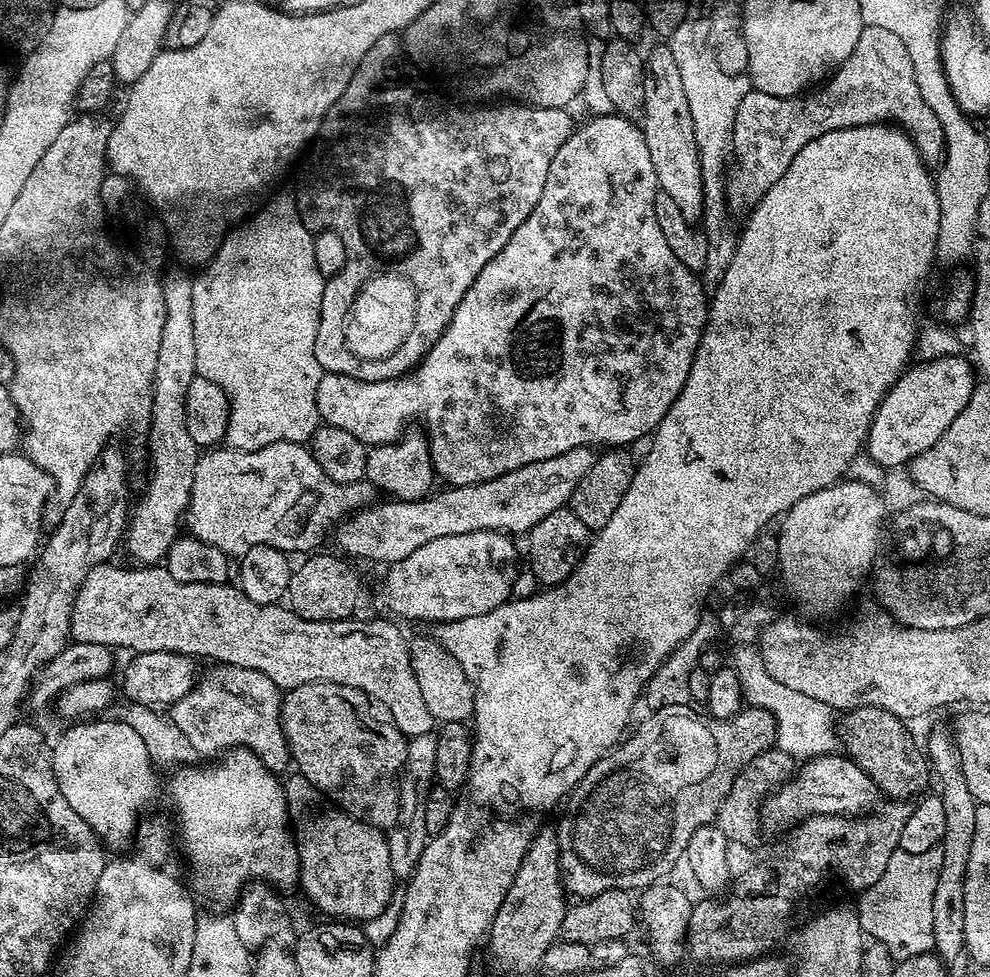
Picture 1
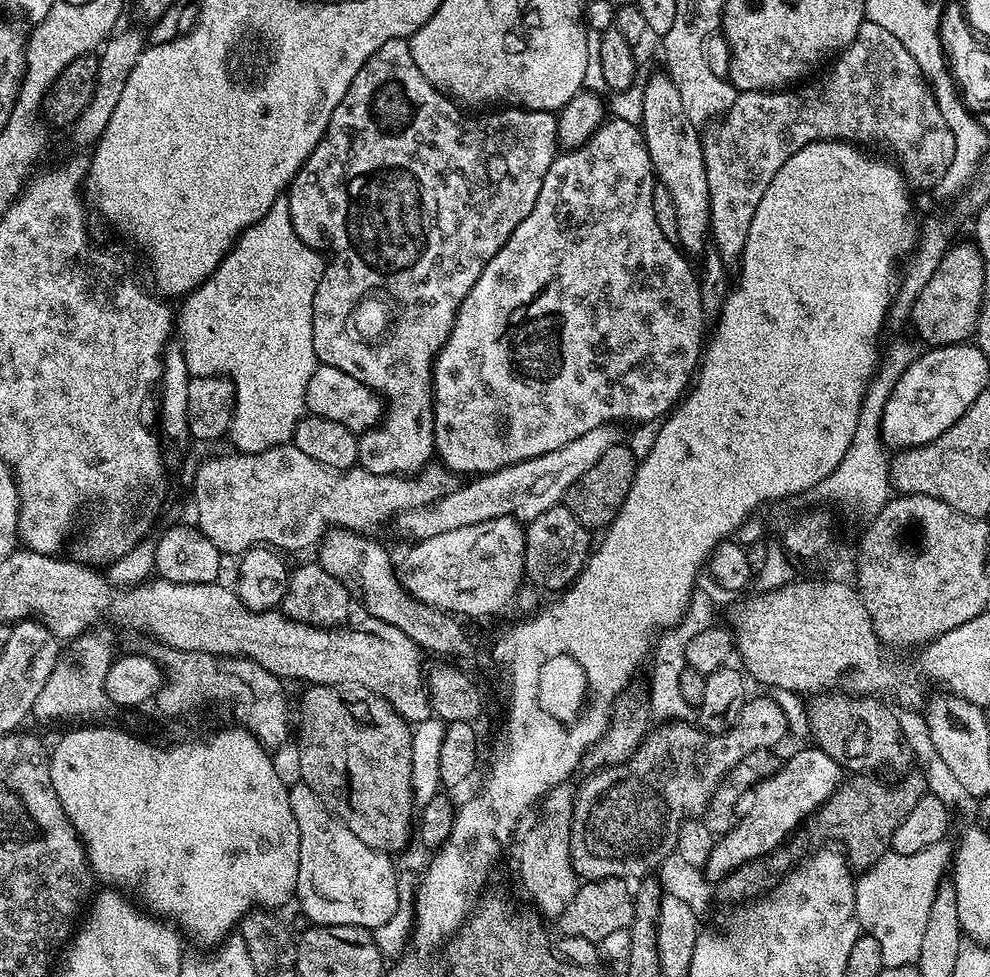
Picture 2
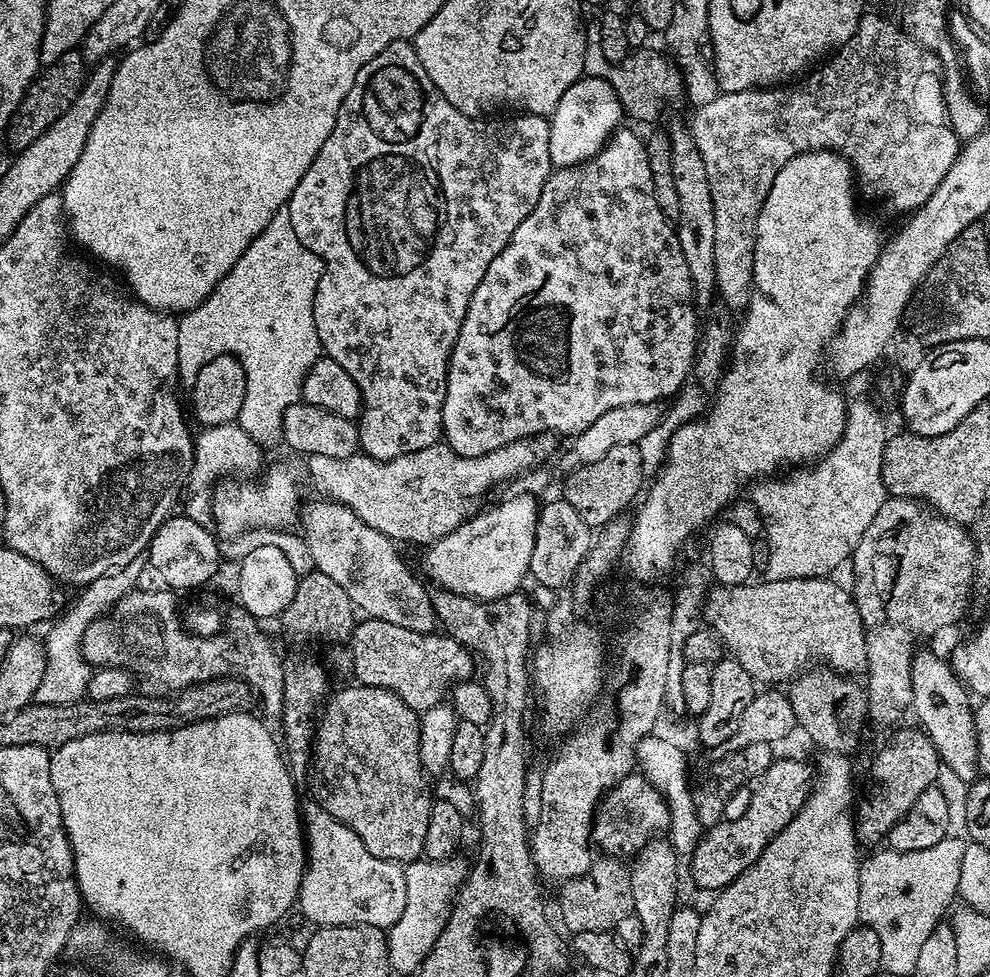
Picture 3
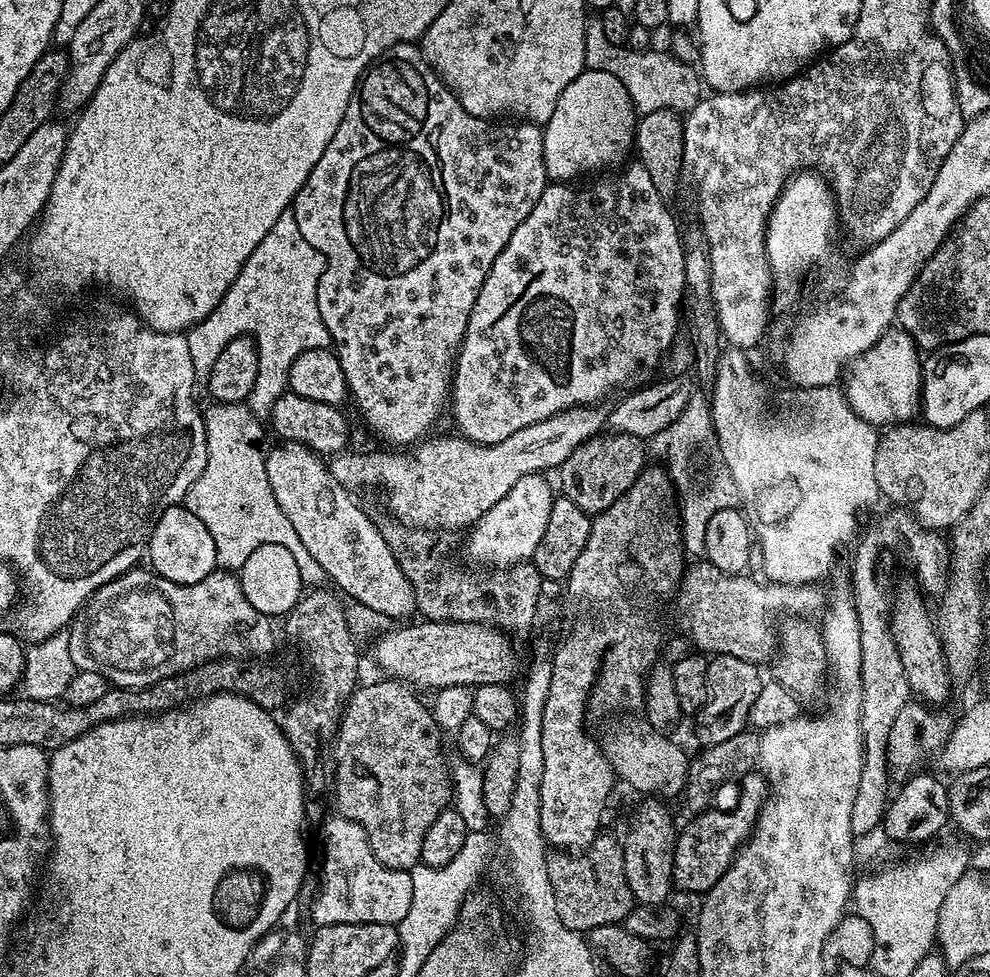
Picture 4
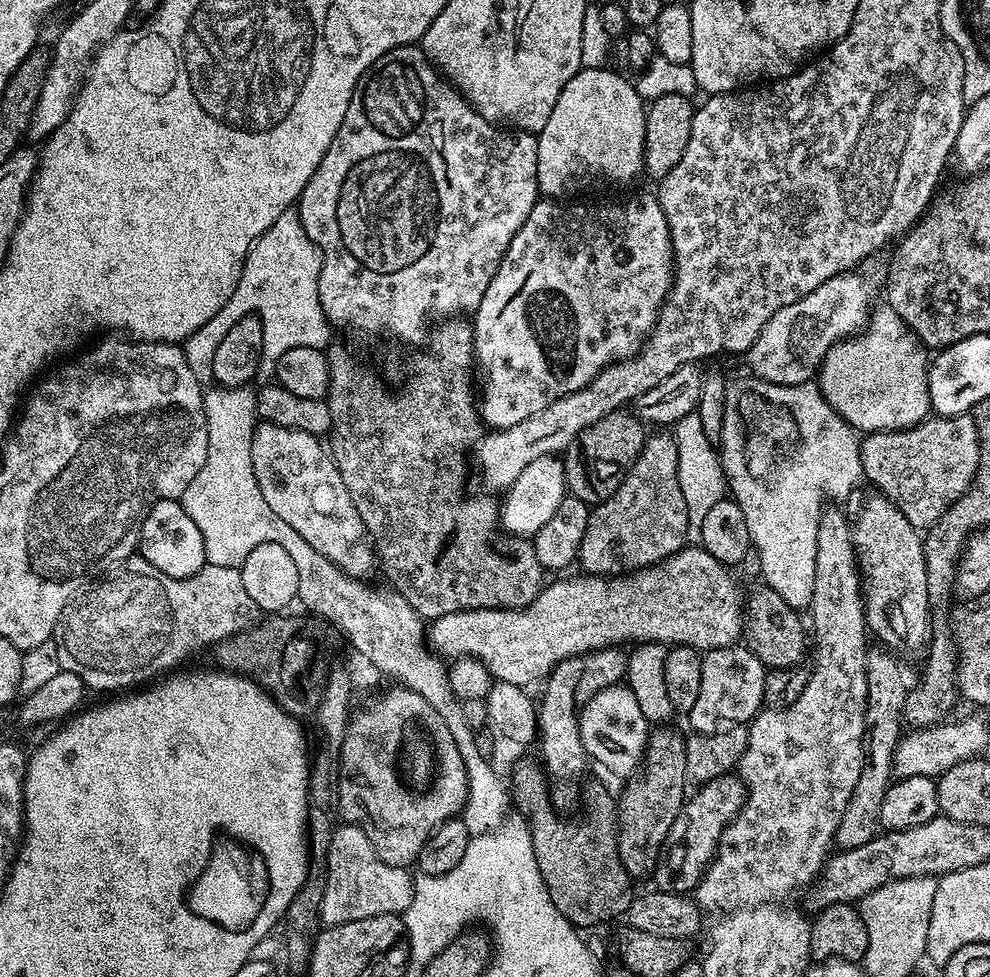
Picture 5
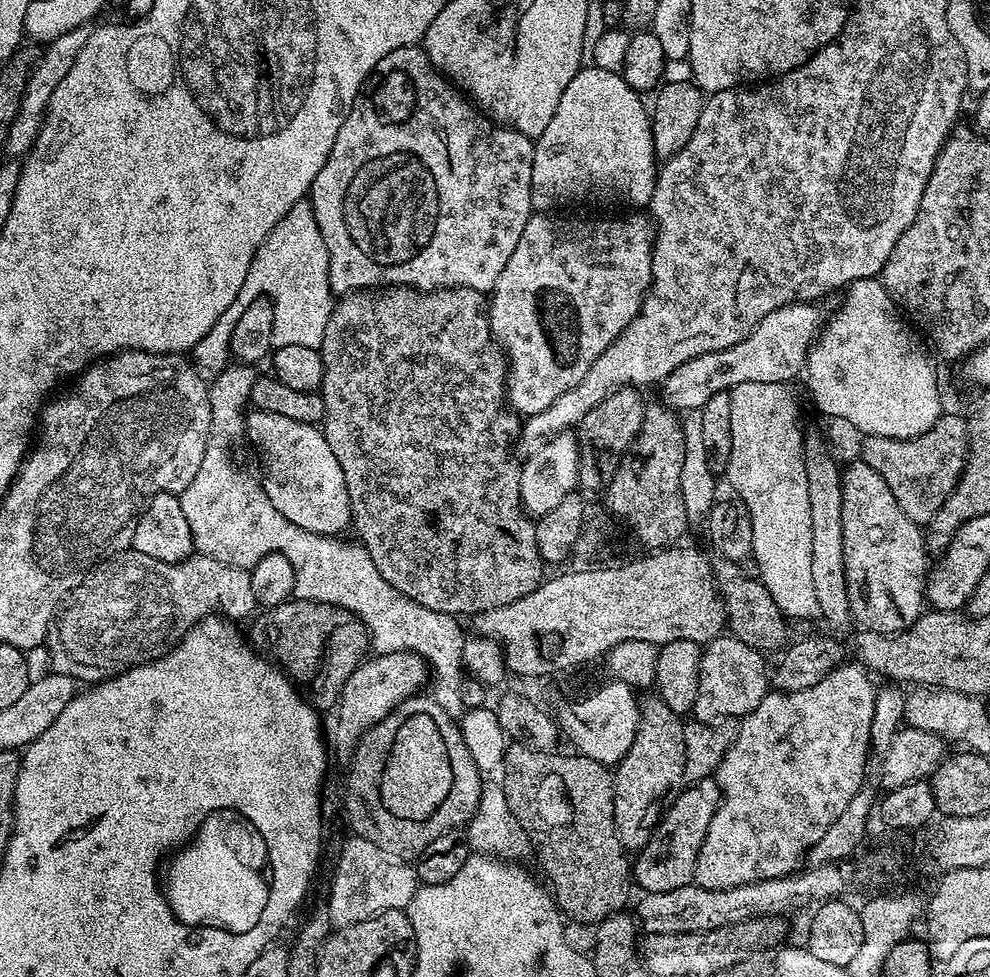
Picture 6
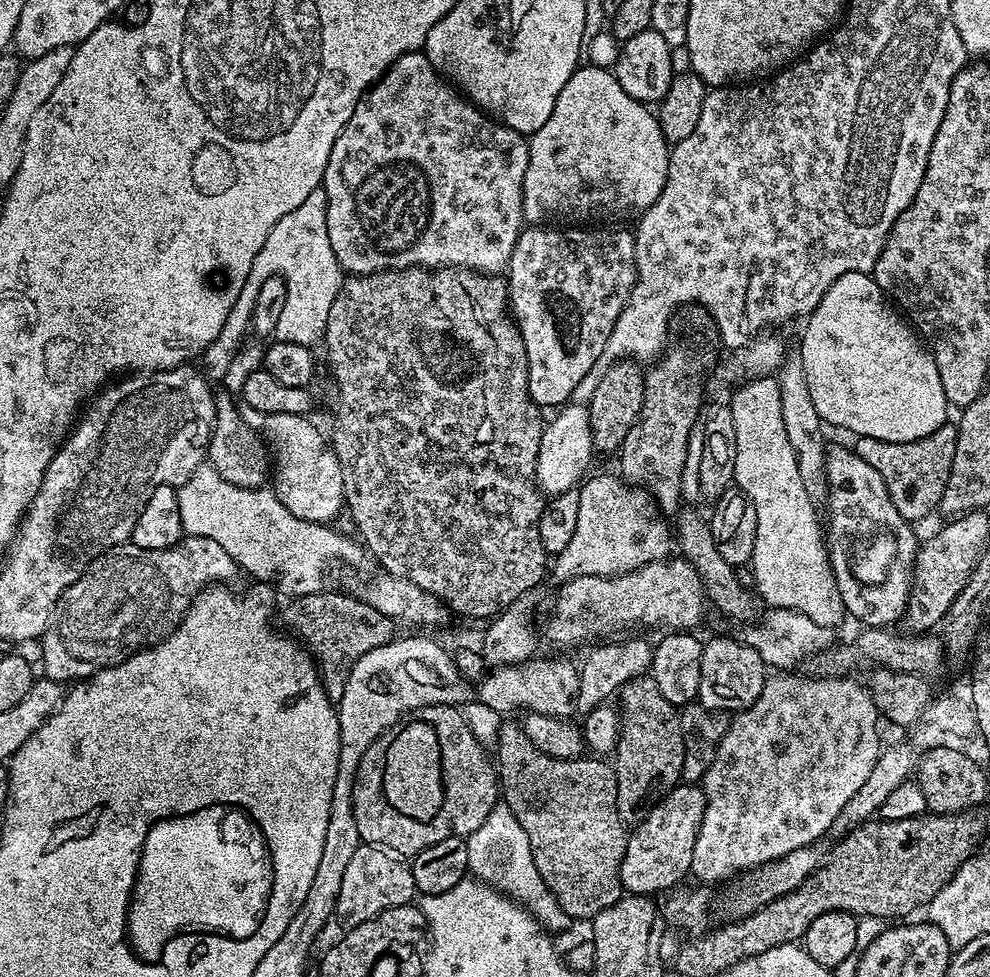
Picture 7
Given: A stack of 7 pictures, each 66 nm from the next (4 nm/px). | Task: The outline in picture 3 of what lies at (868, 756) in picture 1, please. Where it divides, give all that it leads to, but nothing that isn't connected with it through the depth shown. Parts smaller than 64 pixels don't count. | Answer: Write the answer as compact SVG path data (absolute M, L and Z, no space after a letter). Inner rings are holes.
M812 666L787 685L786 704L792 707L791 716L820 750L852 754L864 736L864 724L869 723L868 693L852 680L827 666Z

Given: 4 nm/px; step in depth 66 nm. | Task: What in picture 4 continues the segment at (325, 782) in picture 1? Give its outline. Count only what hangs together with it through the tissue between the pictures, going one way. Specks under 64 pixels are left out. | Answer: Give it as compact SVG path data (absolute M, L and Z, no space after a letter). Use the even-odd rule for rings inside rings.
M379 678L373 684L361 683L357 687L356 691L352 693L352 696L344 706L344 715L340 717L340 729L336 731L336 743L334 745L334 792L336 788L336 808L335 811L339 815L345 816L350 822L358 822L358 826L362 826L362 830L366 830L366 838L370 842L370 850L374 850L374 858L378 858L378 862L382 862L382 866L387 868L402 868L405 870L411 870L420 863L420 851L422 850L422 838L426 838L426 830L430 830L430 826L434 826L434 818L438 818L438 814L442 814L442 810L449 807L450 804L450 772L446 767L446 760L444 764L444 756L440 753L440 739L442 739L442 733L439 728L436 727L436 719L432 716L432 709L427 703L423 704L418 697L417 693L413 691L409 685L395 679L395 678Z

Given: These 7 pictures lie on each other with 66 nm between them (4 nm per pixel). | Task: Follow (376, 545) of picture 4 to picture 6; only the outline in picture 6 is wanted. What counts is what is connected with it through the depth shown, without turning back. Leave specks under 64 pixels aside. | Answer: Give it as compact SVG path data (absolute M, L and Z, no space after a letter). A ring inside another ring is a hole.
M252 410L244 418L244 434L247 443L256 447L256 456L260 459L259 482L264 488L270 506L282 514L294 526L319 536L339 537L344 527L352 524L352 507L346 490L346 478L342 478L342 466L330 450L323 431L317 425L306 422L294 422L294 418L285 418L282 414L266 414L266 410Z

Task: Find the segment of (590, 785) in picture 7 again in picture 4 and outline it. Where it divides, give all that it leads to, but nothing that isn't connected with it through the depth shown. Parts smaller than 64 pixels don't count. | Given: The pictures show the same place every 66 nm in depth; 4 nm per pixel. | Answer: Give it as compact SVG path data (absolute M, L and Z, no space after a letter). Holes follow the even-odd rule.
M597 835L589 848L575 854L556 850L548 856L550 886L554 890L558 918L562 918L570 930L581 934L587 934L594 926L623 922L634 907L630 882L626 882L621 841L604 835Z

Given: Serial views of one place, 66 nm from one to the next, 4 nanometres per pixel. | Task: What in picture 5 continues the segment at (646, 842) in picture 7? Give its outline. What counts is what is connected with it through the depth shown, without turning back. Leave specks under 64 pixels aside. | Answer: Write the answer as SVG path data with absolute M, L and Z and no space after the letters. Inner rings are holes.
M728 778L711 780L685 799L678 818L674 818L674 826L670 826L666 855L659 861L654 873L654 880L660 883L657 885L661 889L688 894L704 877L704 871L708 869L712 857L716 855L716 847L720 845L720 835L744 805L745 789L740 786L732 788L730 781Z

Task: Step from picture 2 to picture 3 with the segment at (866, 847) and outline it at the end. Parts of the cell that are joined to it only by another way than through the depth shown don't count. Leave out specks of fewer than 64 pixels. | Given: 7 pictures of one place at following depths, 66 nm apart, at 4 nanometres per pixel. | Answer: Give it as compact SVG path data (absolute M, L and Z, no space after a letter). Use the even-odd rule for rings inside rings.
M897 727L888 744L880 748L880 753L872 760L872 773L868 776L868 785L864 788L864 797L859 797L854 808L856 839L872 844L876 839L887 837L890 829L897 824L918 800L922 790L933 787L942 771L940 755L930 742L930 738L919 727Z

